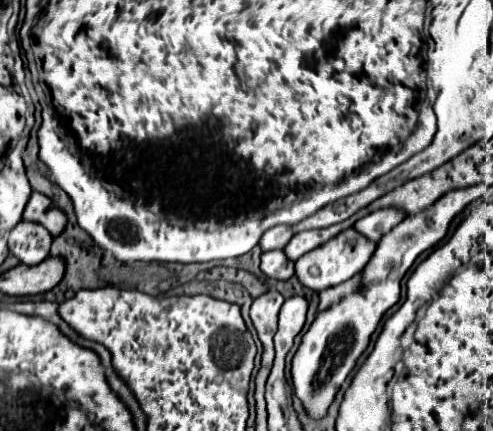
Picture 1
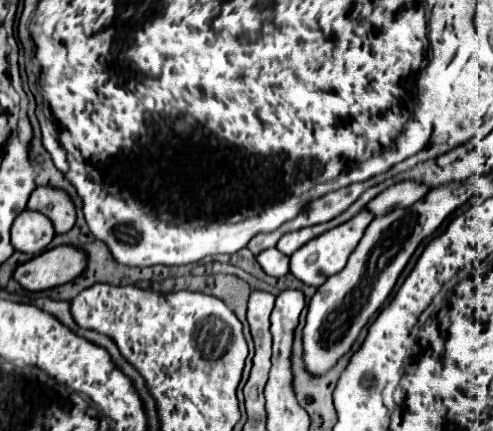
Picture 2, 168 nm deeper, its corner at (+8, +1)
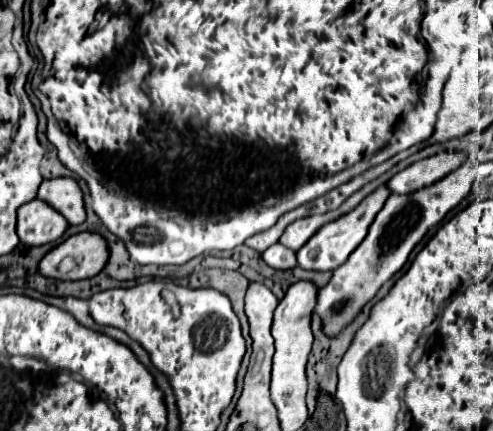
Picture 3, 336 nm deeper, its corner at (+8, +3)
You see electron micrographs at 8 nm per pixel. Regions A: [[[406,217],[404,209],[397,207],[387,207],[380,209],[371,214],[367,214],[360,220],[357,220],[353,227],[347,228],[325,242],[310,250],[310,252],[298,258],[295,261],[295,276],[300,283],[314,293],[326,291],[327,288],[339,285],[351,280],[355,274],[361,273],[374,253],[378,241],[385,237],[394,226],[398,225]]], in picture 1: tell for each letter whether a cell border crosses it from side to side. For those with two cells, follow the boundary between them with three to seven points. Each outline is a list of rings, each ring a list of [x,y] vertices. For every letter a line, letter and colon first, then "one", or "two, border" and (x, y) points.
A: two, border (353, 226), (358, 232), (376, 243)

